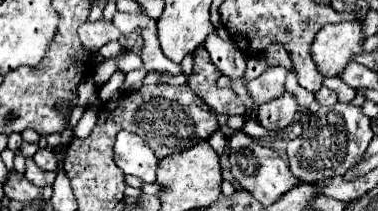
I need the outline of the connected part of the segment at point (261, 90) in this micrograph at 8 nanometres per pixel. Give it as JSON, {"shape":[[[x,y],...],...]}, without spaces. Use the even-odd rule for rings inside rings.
{"shape":[[[277,66],[277,68],[267,68],[257,80],[247,84],[249,96],[251,96],[251,108],[257,110],[259,104],[265,104],[269,100],[275,100],[279,96],[285,94],[285,68]]]}

